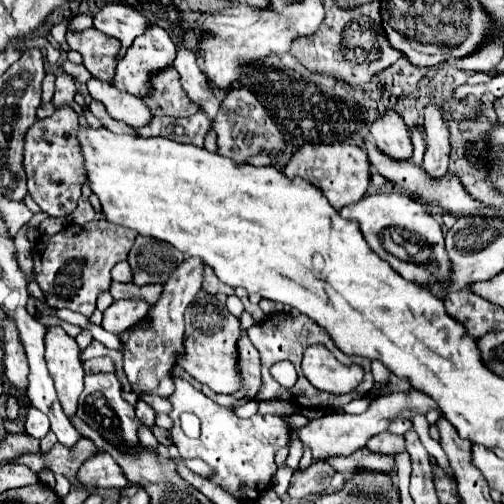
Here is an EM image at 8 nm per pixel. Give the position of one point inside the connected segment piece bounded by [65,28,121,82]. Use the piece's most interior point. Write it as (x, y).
(99, 51)

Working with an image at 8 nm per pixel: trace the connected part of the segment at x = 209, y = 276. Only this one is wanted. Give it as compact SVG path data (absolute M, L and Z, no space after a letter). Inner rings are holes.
M205 266L205 274L203 274L203 290L209 292L209 294L223 292L227 296L231 296L235 292L231 286L227 286L219 278L215 278L215 272L211 272L211 268L207 268L207 266Z

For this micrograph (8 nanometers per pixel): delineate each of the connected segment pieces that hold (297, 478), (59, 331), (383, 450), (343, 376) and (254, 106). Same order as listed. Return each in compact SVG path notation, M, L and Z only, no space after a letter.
M311 464L307 470L295 470L289 486L289 496L291 498L305 498L309 494L321 494L329 488L333 476L333 468L329 464Z
M49 326L45 332L45 360L55 380L57 396L65 414L71 418L77 410L77 398L83 392L83 366L79 360L81 348L61 326Z
M385 430L379 436L373 436L367 442L367 448L371 448L373 452L379 452L379 454L397 454L397 452L401 452L405 448L405 438Z
M317 344L305 348L301 368L313 386L331 394L347 394L363 380L361 366L343 366L325 346Z
M237 88L227 94L223 100L217 118L213 120L213 128L217 132L217 144L219 154L233 158L235 162L245 162L247 156L267 152L267 154L279 154L285 150L285 142L281 138L279 128L273 124L267 110L261 106L257 96L249 92L247 88Z

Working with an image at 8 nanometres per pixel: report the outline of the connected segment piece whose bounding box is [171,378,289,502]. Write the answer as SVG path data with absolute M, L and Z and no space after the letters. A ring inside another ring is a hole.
M175 378L175 392L171 396L171 404L173 404L171 418L173 418L175 426L173 426L171 434L175 438L175 446L179 448L179 454L183 458L201 458L209 466L213 466L215 476L211 478L211 482L219 484L223 490L227 490L231 496L235 496L239 502L257 500L259 494L269 488L269 484L277 472L273 458L279 448L289 444L289 426L279 416L251 416L249 420L237 418L233 410L219 406L211 398L207 398L209 406L205 408L203 400L201 400L201 404L197 404L197 398L195 398L197 394L205 396L203 392L195 390L187 380ZM181 412L191 412L191 414L199 416L201 438L193 440L183 434L183 430L179 426Z

